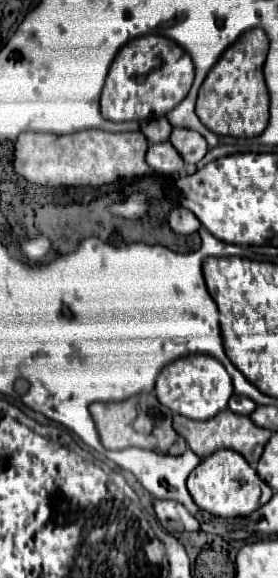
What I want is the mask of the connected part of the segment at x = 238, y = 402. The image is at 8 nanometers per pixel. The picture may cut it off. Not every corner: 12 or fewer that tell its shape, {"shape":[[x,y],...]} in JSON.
{"shape":[[234,395],[228,409],[238,415],[250,415],[256,403],[248,397]]}

